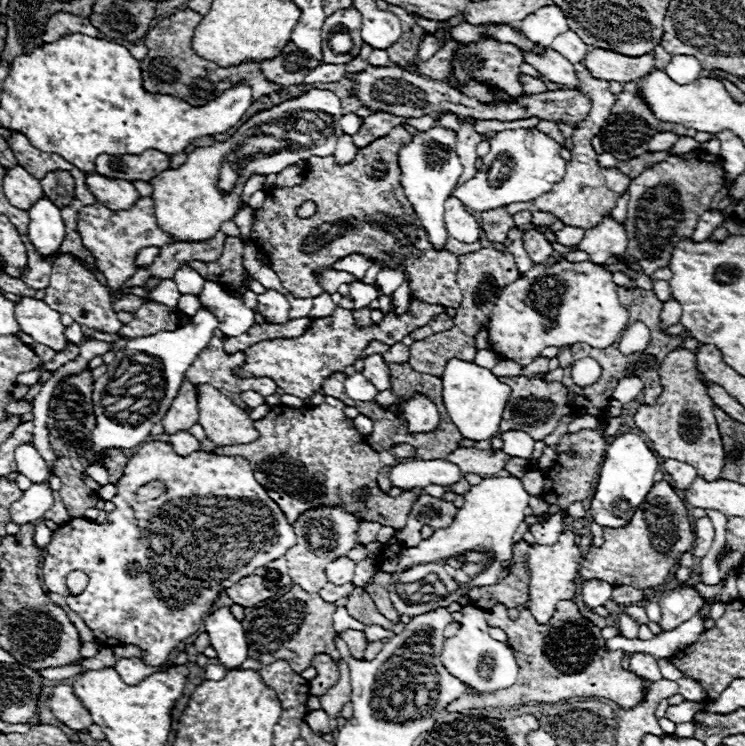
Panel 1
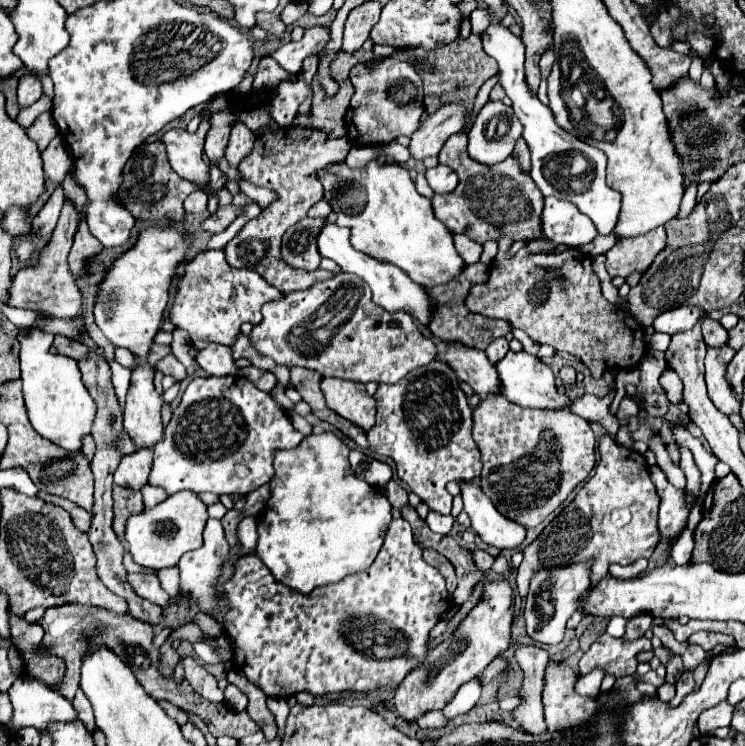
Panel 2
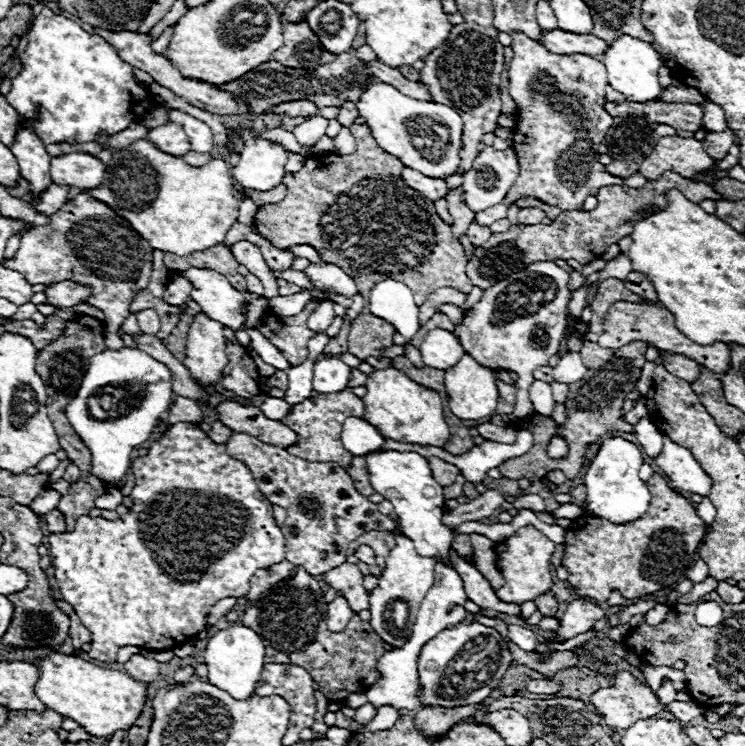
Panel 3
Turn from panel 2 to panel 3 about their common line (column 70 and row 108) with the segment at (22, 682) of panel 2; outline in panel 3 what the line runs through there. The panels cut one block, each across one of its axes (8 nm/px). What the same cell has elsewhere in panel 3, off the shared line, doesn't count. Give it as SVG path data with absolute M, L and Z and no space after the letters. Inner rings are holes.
M714 102L704 104L704 108L702 108L702 126L708 132L724 132L728 128L724 110L718 104L714 104Z

